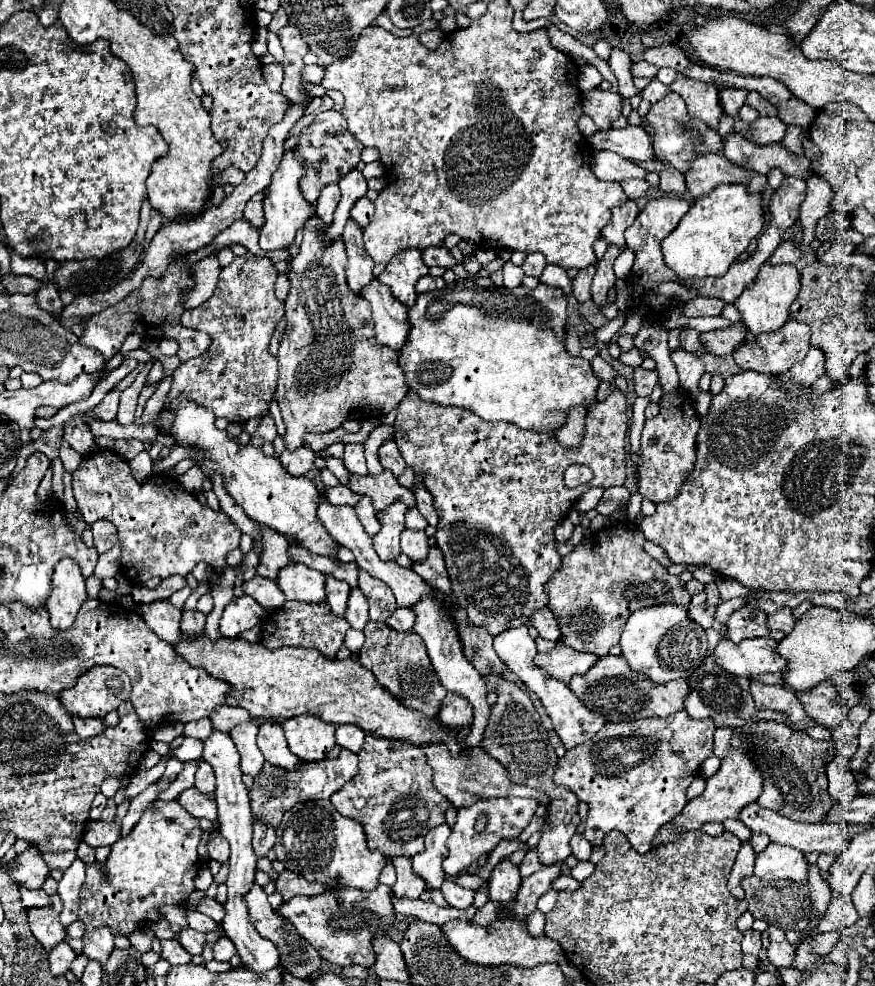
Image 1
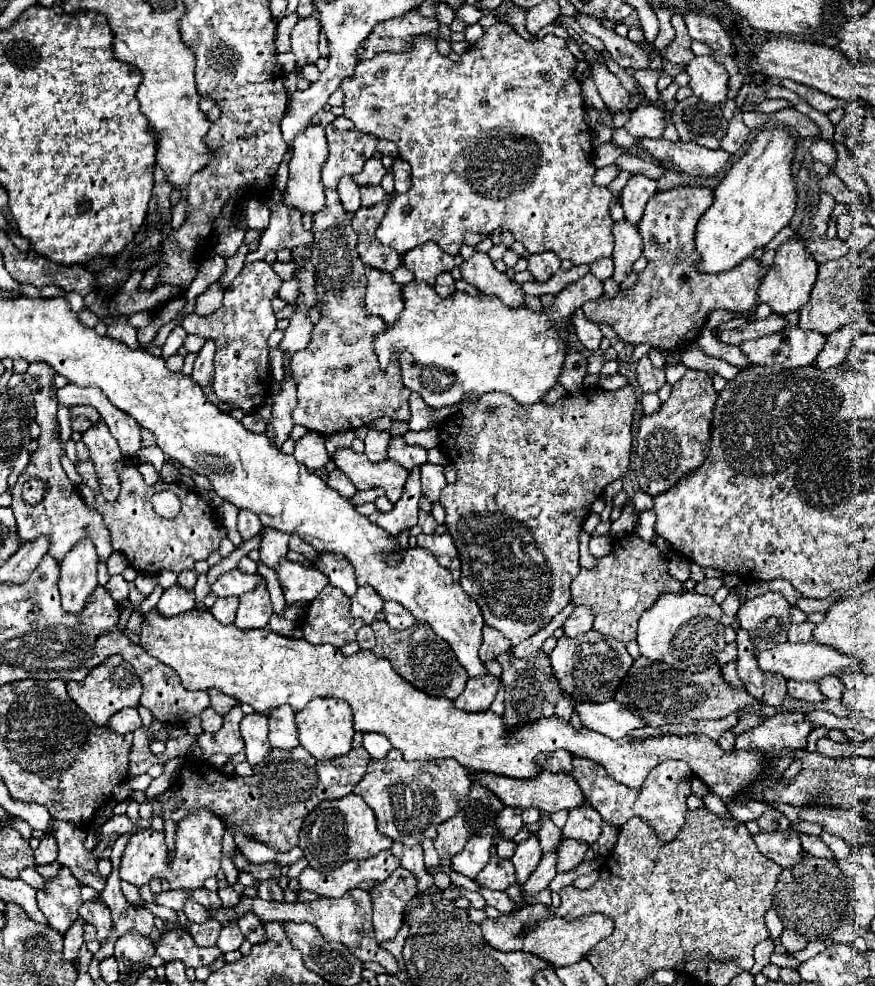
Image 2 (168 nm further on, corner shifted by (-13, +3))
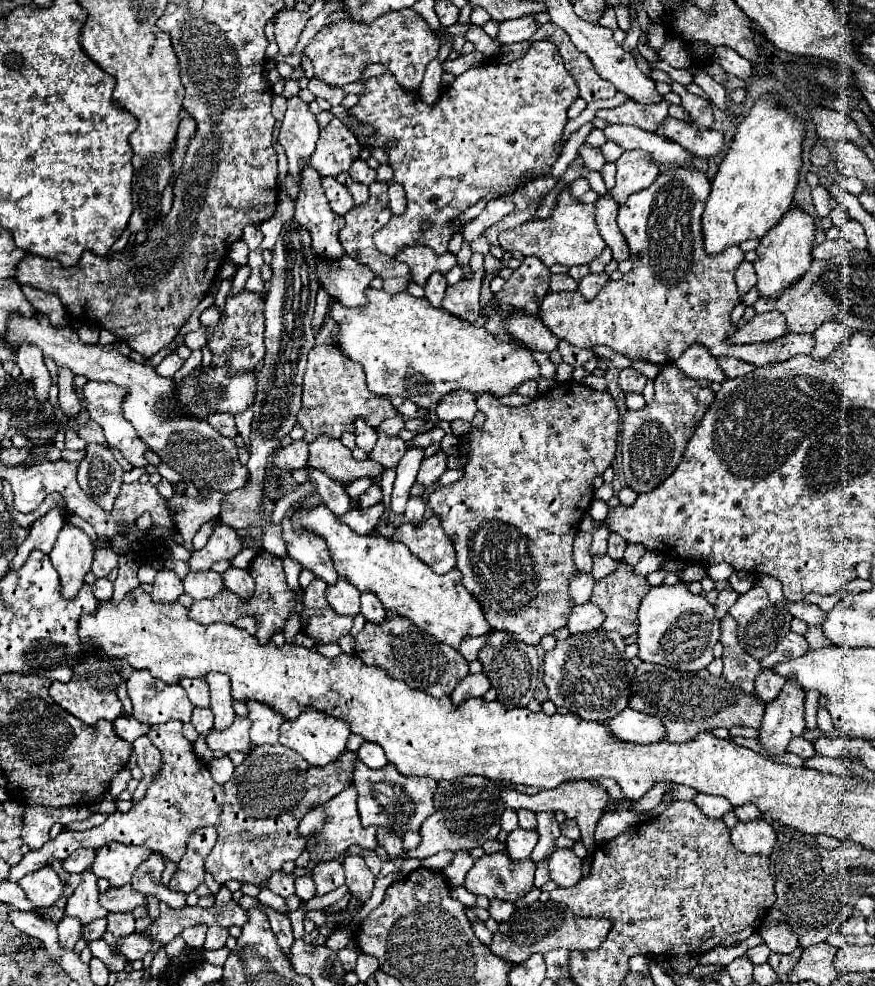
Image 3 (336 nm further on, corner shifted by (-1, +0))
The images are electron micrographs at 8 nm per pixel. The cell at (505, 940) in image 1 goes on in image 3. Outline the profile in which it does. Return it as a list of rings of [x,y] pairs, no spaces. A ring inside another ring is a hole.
[[[551,901],[547,903],[531,903],[531,907],[523,907],[523,909],[517,909],[509,921],[503,921],[499,925],[499,931],[493,933],[493,941],[489,945],[489,949],[519,965],[523,961],[527,961],[533,953],[549,953],[549,951],[555,951],[555,949],[567,949],[567,951],[583,951],[583,949],[597,949],[607,933],[611,929],[611,923],[607,919],[583,919],[583,917],[575,917],[571,911],[567,911],[565,907],[559,907]]]

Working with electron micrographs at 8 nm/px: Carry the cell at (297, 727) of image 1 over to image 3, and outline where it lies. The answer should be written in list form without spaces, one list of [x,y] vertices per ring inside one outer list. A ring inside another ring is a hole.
[[[305,709],[297,719],[283,721],[279,743],[283,743],[283,745],[291,747],[293,751],[297,751],[309,765],[323,767],[323,765],[331,763],[333,759],[337,759],[345,751],[345,743],[347,743],[349,733],[351,731],[349,731],[345,719],[331,717],[331,715],[315,711],[315,709]]]

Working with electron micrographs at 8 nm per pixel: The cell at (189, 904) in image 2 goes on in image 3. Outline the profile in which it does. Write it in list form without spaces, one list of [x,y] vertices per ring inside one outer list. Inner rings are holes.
[[[153,853],[143,865],[139,865],[139,869],[133,873],[133,879],[131,879],[131,885],[145,893],[145,895],[153,895],[157,897],[159,901],[167,903],[171,909],[183,909],[187,905],[185,901],[185,893],[179,893],[179,891],[171,891],[167,889],[163,883],[161,883],[161,873],[165,869],[165,863],[161,861],[159,853]]]

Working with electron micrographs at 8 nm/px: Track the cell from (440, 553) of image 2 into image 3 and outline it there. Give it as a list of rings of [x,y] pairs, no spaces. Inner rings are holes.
[[[429,517],[419,525],[405,523],[397,527],[391,537],[409,547],[413,555],[425,561],[435,573],[447,573],[455,567],[455,551],[451,539],[445,535],[439,517]]]

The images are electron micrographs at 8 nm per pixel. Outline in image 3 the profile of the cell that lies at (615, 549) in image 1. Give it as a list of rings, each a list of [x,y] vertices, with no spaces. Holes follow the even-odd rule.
[[[621,559],[617,569],[611,575],[607,575],[595,583],[593,595],[589,599],[597,607],[601,607],[601,611],[605,615],[601,629],[603,631],[617,631],[621,637],[629,637],[629,635],[637,633],[637,607],[639,607],[641,599],[649,593],[649,589],[651,589],[651,585],[647,583],[647,577],[637,575],[633,571],[633,567],[629,563],[623,563],[623,559]]]

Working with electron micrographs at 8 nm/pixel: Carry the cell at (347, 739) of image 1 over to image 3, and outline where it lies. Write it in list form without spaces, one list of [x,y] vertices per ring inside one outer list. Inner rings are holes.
[[[365,741],[365,743],[359,747],[357,757],[359,757],[367,767],[371,767],[371,769],[379,769],[379,767],[387,765],[387,757],[385,757],[383,749],[381,749],[379,745],[375,745],[375,743],[367,743],[367,741]]]

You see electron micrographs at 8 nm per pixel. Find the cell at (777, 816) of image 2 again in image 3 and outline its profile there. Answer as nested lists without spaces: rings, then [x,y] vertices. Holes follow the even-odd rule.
[[[741,805],[741,807],[737,807],[735,809],[735,815],[737,815],[737,819],[739,821],[757,821],[757,819],[761,819],[763,817],[763,813],[759,811],[759,809],[755,809],[755,807],[751,807],[751,805]]]

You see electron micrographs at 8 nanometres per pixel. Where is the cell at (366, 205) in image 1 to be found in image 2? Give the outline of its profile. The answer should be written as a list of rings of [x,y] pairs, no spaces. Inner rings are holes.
[[[367,184],[367,186],[361,186],[361,206],[375,206],[377,202],[385,200],[385,190],[381,186],[375,186],[375,184]]]

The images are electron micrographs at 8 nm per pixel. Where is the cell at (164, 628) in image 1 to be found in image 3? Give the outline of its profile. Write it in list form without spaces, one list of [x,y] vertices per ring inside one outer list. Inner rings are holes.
[[[171,569],[159,571],[153,581],[153,593],[151,593],[153,601],[161,605],[175,603],[181,595],[183,595],[183,581],[177,577],[177,573]]]

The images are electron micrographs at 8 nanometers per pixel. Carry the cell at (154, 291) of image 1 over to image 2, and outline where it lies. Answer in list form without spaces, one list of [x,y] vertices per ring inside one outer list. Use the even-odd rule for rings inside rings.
[[[207,340],[207,344],[203,346],[203,350],[199,352],[197,360],[195,360],[195,370],[193,370],[193,380],[203,388],[207,400],[211,404],[215,404],[217,408],[221,408],[223,412],[231,412],[229,404],[221,402],[219,398],[215,398],[213,390],[211,390],[211,380],[213,380],[213,356],[215,356],[215,342]]]

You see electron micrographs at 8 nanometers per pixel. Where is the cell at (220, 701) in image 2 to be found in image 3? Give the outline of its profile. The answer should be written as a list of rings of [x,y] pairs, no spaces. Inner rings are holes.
[[[181,679],[179,683],[195,707],[209,707],[209,687],[203,679]]]

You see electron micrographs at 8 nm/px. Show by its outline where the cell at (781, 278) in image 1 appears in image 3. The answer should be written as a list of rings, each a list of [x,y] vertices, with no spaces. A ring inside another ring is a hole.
[[[791,209],[767,235],[759,241],[757,247],[757,259],[755,259],[755,271],[757,271],[757,291],[759,297],[777,299],[791,283],[797,283],[807,267],[811,265],[811,247],[815,237],[815,223],[803,209]]]

